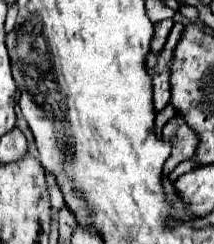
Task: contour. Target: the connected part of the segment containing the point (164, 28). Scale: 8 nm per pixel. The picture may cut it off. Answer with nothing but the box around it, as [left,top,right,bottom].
[151,19,173,55]

